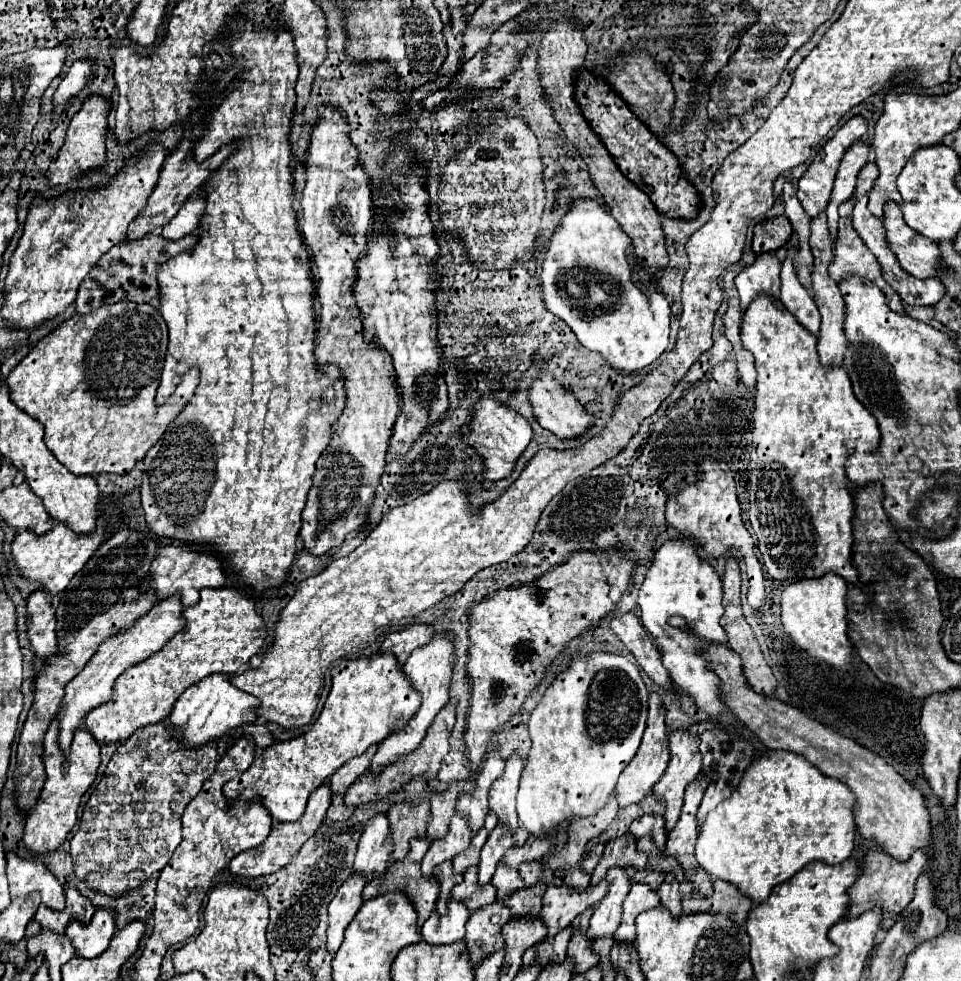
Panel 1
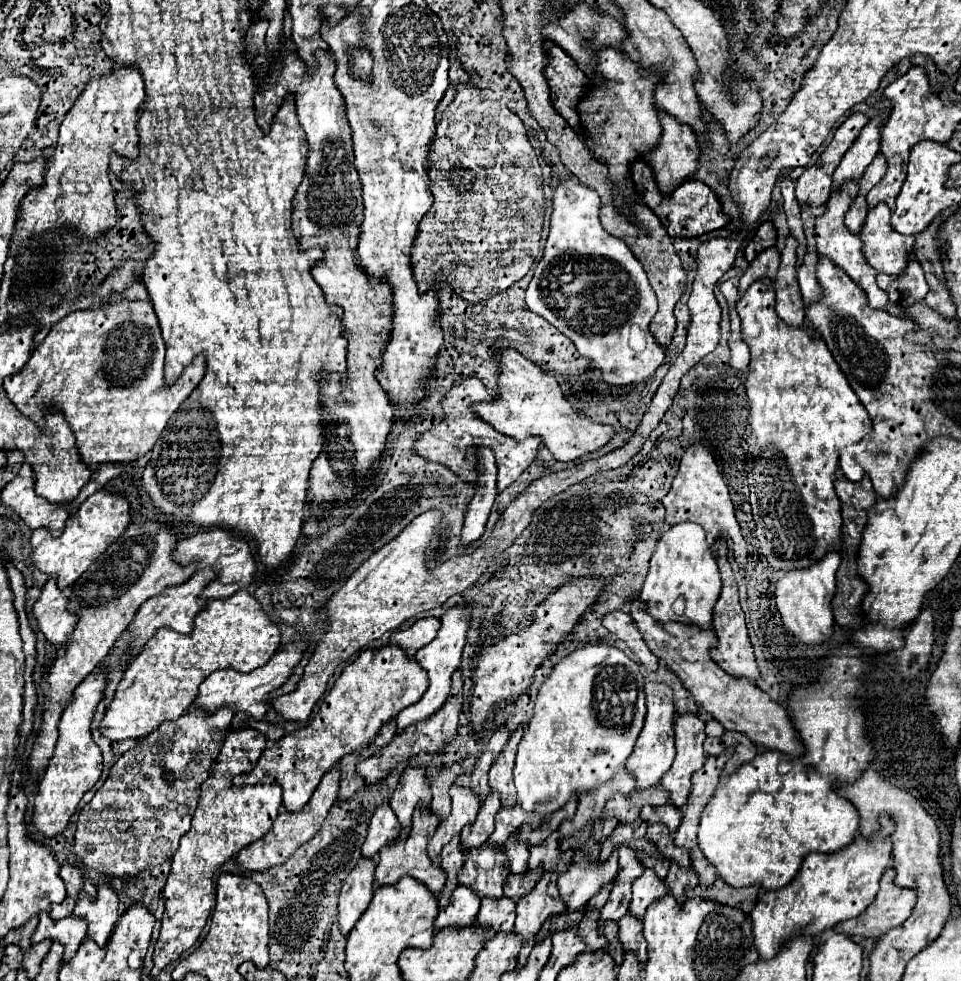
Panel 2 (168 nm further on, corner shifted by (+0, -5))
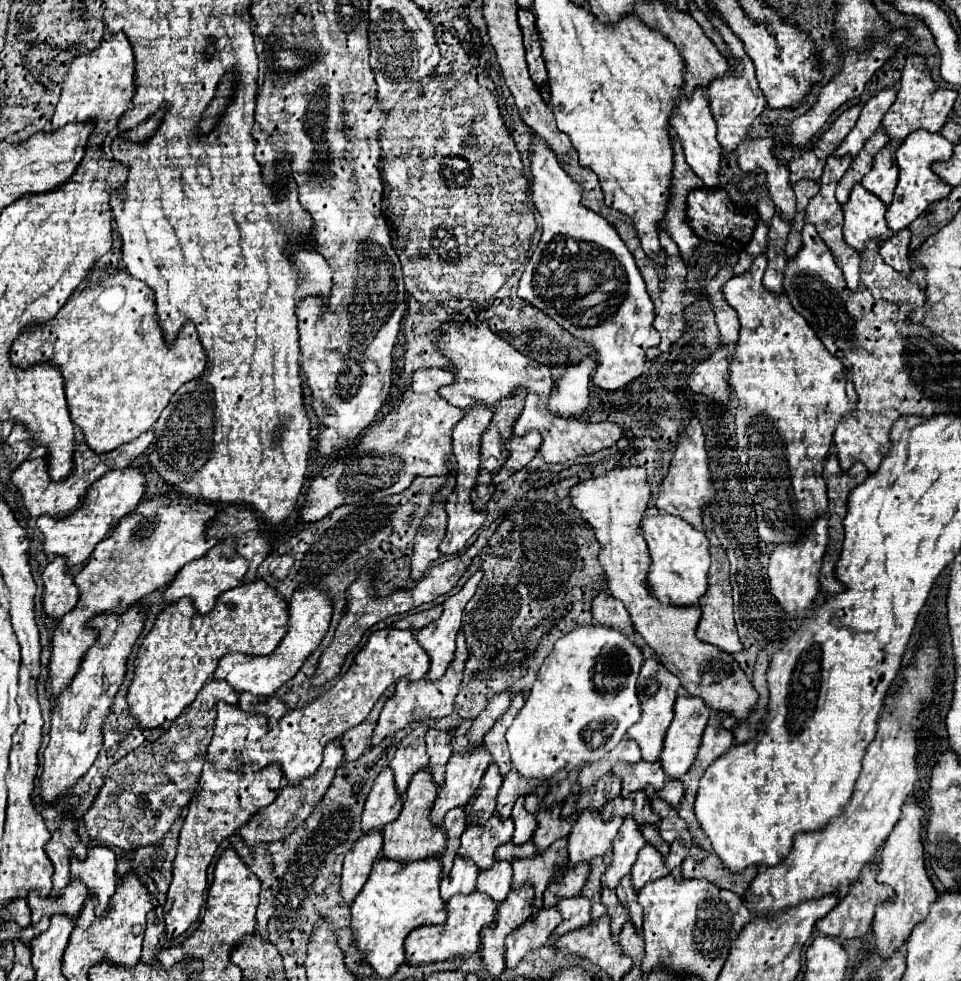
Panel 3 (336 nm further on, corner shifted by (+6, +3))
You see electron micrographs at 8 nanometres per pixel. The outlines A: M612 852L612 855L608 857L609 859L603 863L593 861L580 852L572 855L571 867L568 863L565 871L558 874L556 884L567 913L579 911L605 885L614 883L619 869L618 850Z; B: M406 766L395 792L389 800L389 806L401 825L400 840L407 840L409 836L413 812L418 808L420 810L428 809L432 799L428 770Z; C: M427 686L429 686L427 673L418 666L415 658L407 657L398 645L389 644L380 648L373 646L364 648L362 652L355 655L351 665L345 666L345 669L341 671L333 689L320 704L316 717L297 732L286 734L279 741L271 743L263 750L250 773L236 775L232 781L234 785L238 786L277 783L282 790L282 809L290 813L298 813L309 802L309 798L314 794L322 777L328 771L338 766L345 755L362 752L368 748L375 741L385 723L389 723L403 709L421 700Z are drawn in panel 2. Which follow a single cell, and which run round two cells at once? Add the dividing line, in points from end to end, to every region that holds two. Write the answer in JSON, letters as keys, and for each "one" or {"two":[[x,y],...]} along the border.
{"A":"one","B":"one","C":"one"}

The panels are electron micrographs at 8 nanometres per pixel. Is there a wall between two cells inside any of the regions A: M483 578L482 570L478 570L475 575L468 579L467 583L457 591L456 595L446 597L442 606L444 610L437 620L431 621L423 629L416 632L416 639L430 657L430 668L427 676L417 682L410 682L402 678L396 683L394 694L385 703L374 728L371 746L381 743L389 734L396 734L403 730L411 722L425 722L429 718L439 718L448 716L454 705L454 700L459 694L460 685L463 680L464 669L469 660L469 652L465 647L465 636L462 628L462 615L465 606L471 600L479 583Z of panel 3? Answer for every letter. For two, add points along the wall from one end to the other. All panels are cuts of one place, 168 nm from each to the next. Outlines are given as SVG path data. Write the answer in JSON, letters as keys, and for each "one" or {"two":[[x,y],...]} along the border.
{"A":{"two":[[460,628],[455,635],[453,657],[443,674],[434,680],[425,678]]}}

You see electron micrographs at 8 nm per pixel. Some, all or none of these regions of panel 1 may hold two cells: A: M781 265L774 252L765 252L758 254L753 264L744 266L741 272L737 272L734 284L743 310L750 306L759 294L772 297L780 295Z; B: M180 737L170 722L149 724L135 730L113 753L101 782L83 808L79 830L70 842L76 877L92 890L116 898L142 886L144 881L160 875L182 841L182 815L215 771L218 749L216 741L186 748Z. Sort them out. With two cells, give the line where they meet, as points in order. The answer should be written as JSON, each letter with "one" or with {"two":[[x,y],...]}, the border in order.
{"A":"one","B":"one"}

